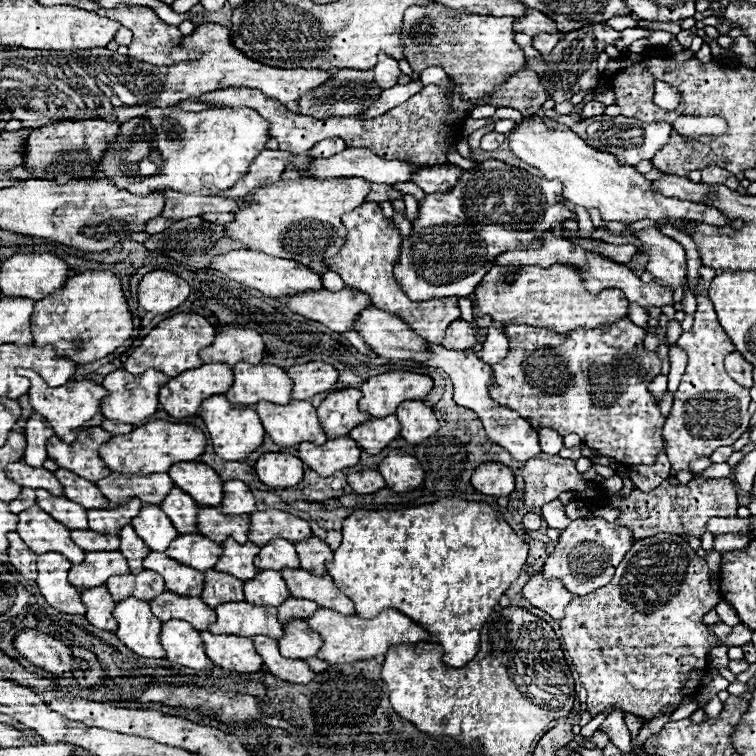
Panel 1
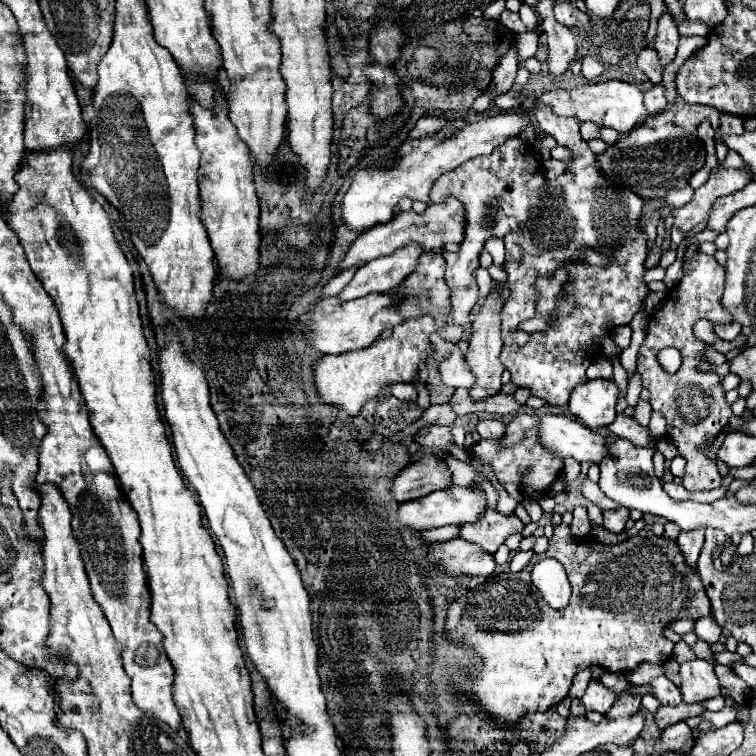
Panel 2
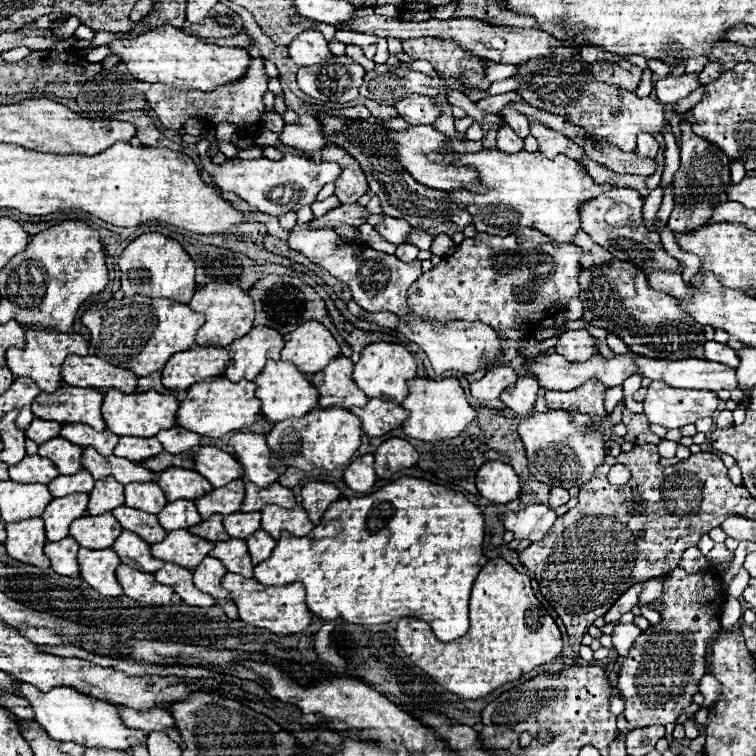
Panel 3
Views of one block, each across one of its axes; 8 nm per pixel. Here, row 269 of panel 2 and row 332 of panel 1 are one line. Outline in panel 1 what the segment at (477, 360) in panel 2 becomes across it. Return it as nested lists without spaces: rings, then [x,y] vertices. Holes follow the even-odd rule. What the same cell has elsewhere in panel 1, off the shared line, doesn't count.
[[[492,328],[486,336],[486,342],[482,344],[482,350],[476,352],[476,356],[482,362],[494,366],[496,362],[500,362],[504,358],[504,354],[508,354],[508,338],[506,338],[504,330]]]

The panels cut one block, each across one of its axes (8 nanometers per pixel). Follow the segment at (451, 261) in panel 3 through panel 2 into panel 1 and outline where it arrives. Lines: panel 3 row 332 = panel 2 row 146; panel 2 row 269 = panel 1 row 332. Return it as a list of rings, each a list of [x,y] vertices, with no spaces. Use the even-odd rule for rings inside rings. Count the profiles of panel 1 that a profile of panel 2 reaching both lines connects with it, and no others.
[[[458,318],[456,322],[452,322],[452,326],[448,326],[442,346],[452,348],[452,350],[472,348],[476,344],[476,332],[478,332],[478,328],[474,328],[470,322]]]

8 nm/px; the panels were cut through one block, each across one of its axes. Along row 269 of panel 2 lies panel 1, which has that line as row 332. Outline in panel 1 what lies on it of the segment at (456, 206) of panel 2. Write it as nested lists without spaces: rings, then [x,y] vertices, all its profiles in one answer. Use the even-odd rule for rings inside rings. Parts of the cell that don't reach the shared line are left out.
[[[342,288],[338,292],[320,290],[320,294],[298,294],[296,298],[282,298],[280,302],[296,314],[322,322],[340,334],[354,330],[356,316],[372,306],[368,294],[352,288]]]

